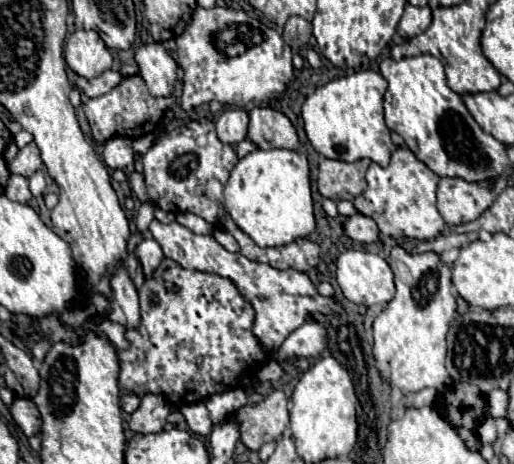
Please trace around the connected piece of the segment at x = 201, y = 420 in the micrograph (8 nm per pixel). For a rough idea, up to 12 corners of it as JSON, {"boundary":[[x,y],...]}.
{"boundary":[[203,403],[183,405],[191,433],[207,437],[213,421]]}

